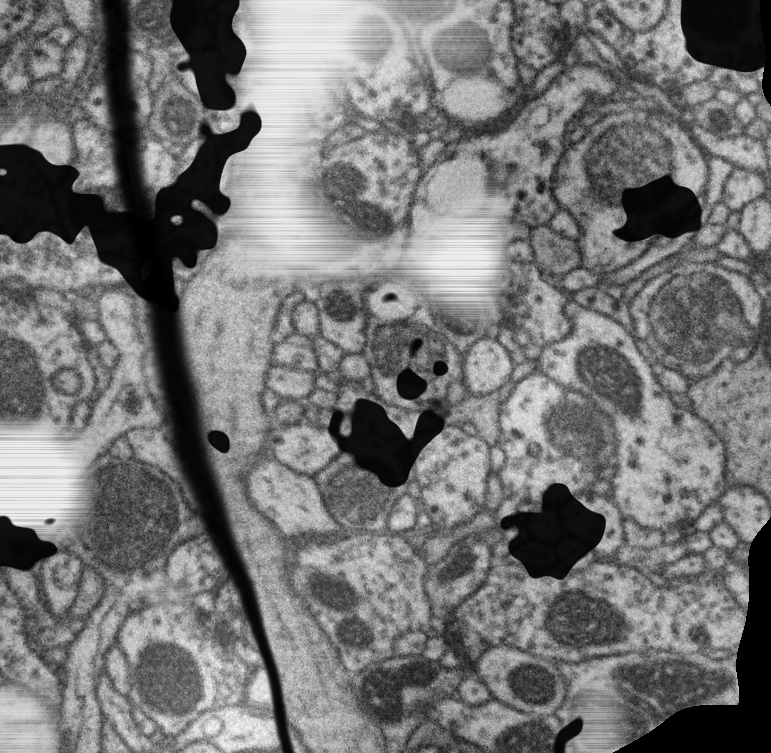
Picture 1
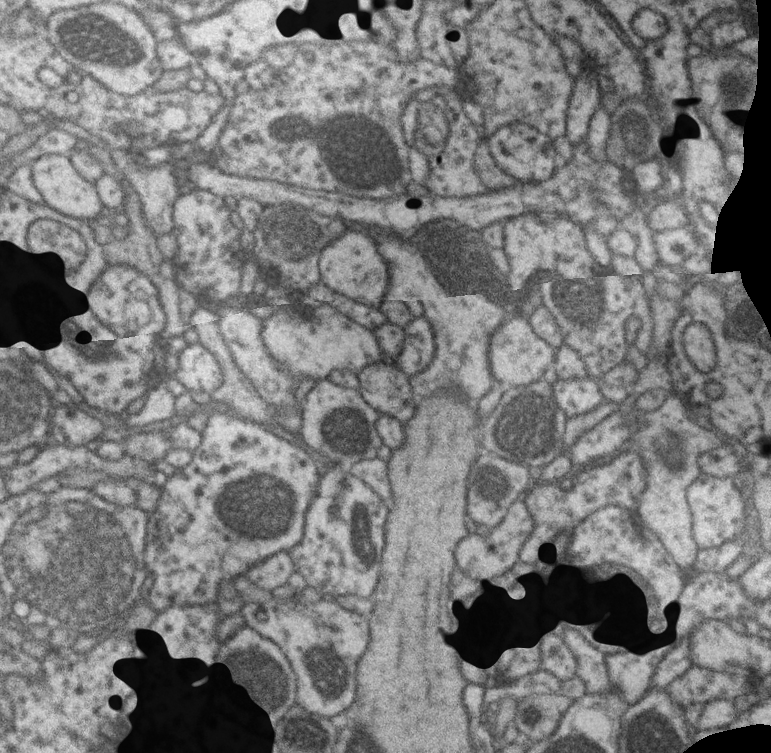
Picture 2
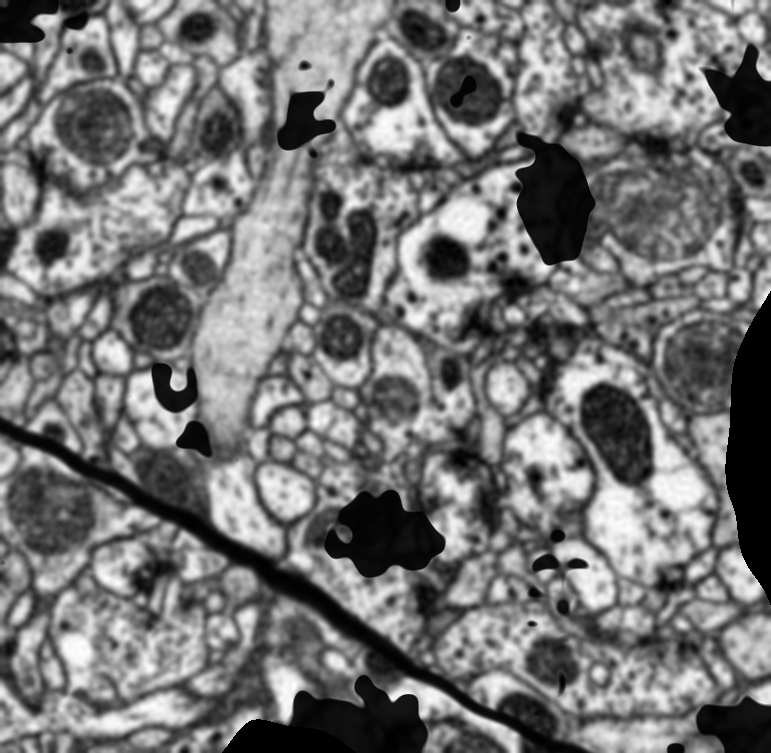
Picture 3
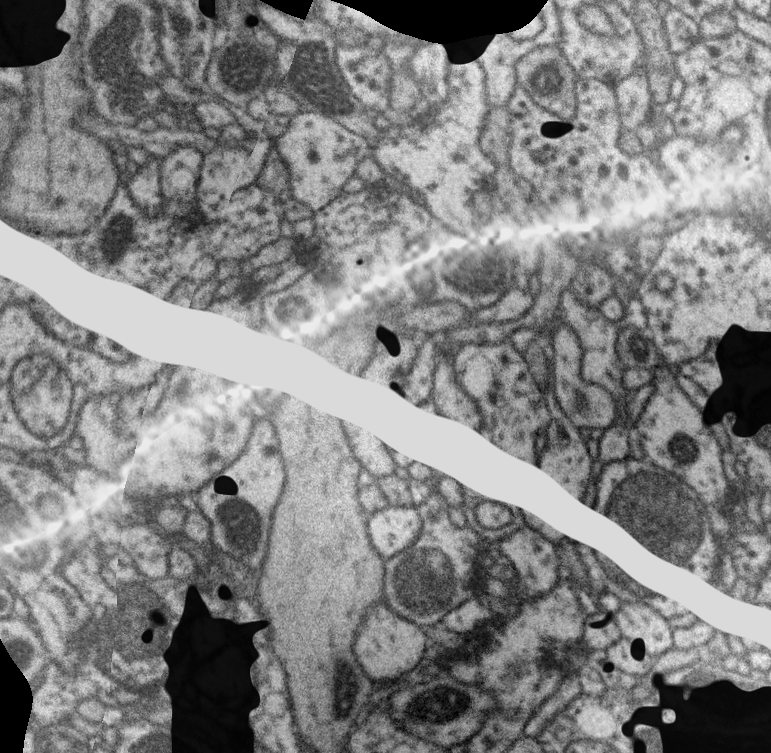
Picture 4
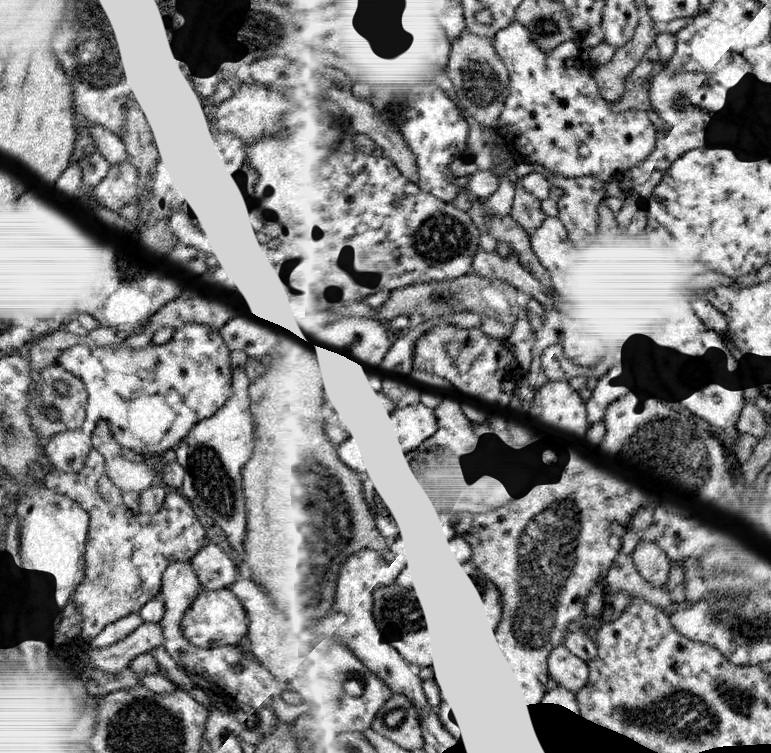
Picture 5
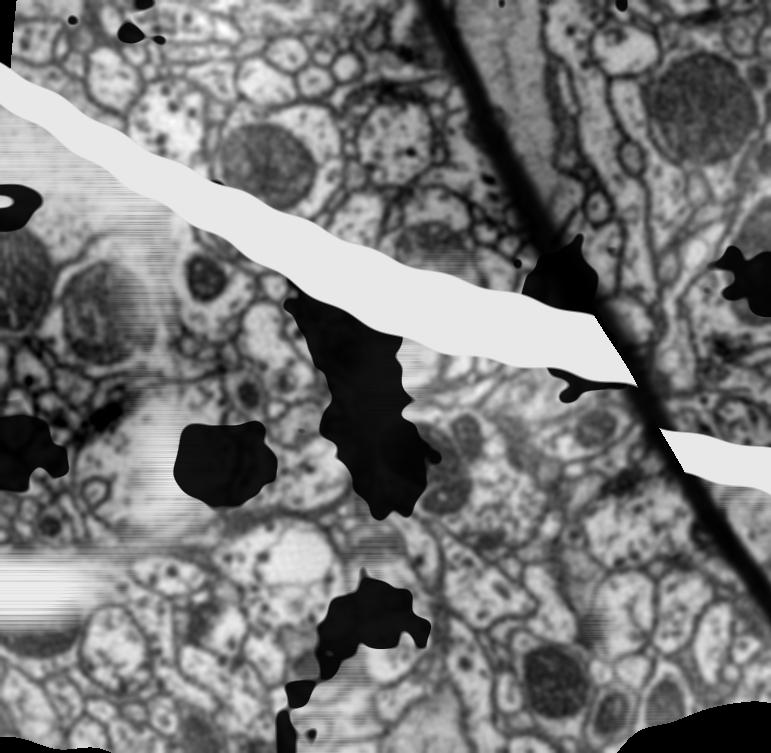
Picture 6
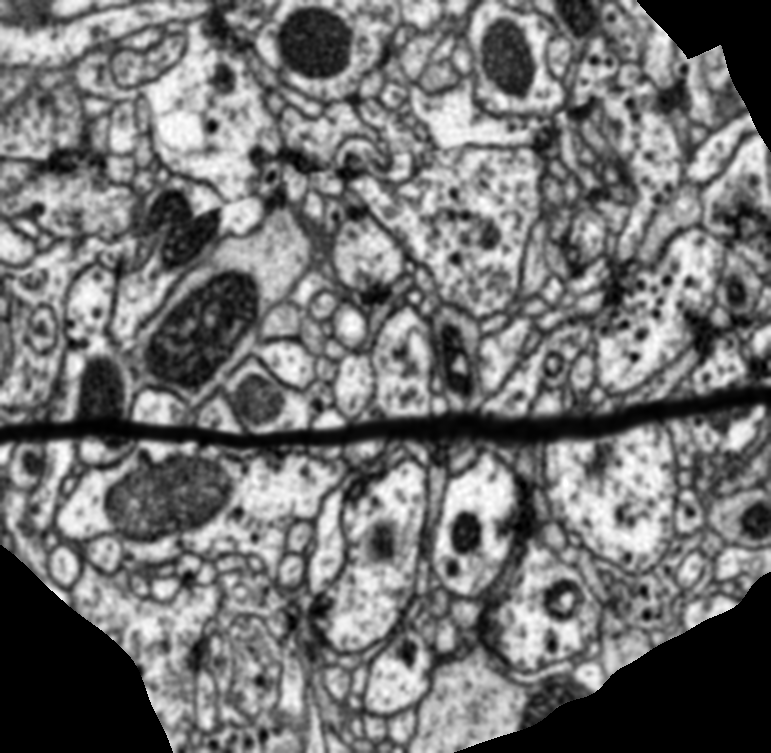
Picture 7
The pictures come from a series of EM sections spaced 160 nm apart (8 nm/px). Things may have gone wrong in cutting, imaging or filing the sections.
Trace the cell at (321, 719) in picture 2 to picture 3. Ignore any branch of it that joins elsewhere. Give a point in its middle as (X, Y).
(424, 27)

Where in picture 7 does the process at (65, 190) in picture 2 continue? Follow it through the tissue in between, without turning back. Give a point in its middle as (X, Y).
(325, 564)

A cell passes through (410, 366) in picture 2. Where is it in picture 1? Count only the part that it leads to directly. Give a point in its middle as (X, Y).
(298, 351)

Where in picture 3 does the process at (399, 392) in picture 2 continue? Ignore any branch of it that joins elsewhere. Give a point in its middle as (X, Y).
(304, 370)

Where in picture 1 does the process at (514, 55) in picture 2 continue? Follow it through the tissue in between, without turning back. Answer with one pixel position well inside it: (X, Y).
(178, 670)

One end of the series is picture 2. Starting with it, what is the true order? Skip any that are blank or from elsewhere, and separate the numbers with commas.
2, 3, 1, 6, 4, 5, 7

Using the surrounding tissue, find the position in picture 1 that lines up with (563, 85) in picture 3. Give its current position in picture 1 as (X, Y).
(557, 30)

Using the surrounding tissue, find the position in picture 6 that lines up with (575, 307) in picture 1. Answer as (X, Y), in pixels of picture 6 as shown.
(221, 338)

